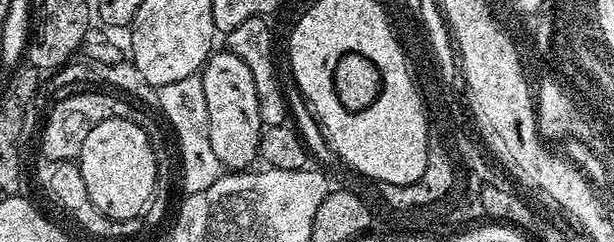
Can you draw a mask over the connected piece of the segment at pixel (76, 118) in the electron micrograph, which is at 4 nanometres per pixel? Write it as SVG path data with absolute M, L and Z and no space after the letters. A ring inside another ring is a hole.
M91 92L75 94L69 98L53 101L52 111L49 112L48 119L44 122L44 131L40 134L41 151L39 153L50 160L71 162L79 159L82 144L86 144L86 136L90 136L90 132L94 132L94 128L98 128L98 124L102 124L102 120L110 120L111 118L121 118L138 124L146 132L152 149L157 152L163 151L165 127L163 125L160 127L147 114L149 113L147 109L141 108L131 101L128 102L123 102L122 99L115 98L112 94L91 94Z

